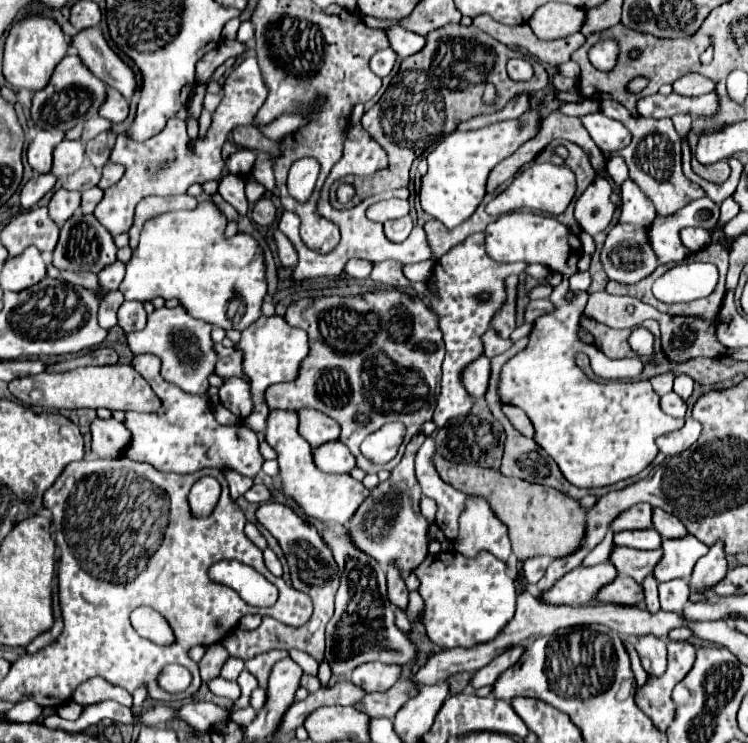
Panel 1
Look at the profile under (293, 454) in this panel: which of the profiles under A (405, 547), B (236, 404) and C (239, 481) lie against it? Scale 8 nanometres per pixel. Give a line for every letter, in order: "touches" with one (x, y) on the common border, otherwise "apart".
A: touches (359, 506)
B: apart
C: apart

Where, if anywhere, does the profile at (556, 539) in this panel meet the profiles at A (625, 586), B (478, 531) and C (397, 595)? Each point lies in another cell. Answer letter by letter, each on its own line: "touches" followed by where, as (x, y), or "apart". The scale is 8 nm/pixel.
A: apart
B: touches (498, 517)
C: apart

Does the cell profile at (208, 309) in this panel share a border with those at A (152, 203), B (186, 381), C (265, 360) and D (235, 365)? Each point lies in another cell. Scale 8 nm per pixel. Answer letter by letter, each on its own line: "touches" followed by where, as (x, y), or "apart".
A: touches (160, 214)
B: touches (194, 316)
C: touches (251, 323)
D: apart

